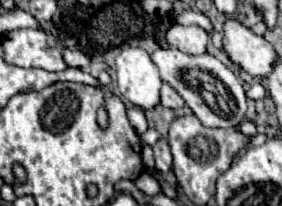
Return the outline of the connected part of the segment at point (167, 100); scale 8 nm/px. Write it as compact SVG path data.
M162 82L162 90L160 90L160 104L166 108L182 108L184 102L182 98L178 98L176 90L170 90L170 86L166 86L166 82Z

